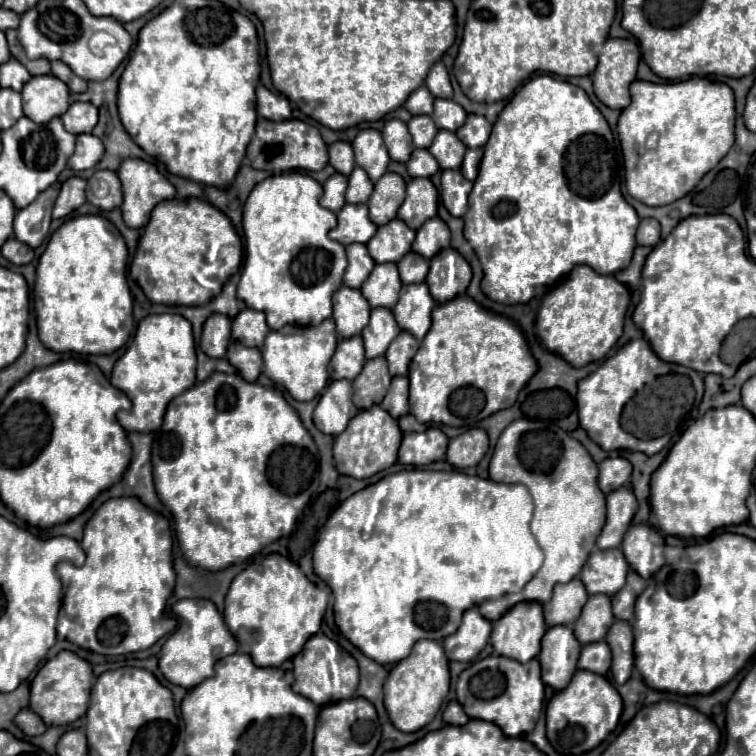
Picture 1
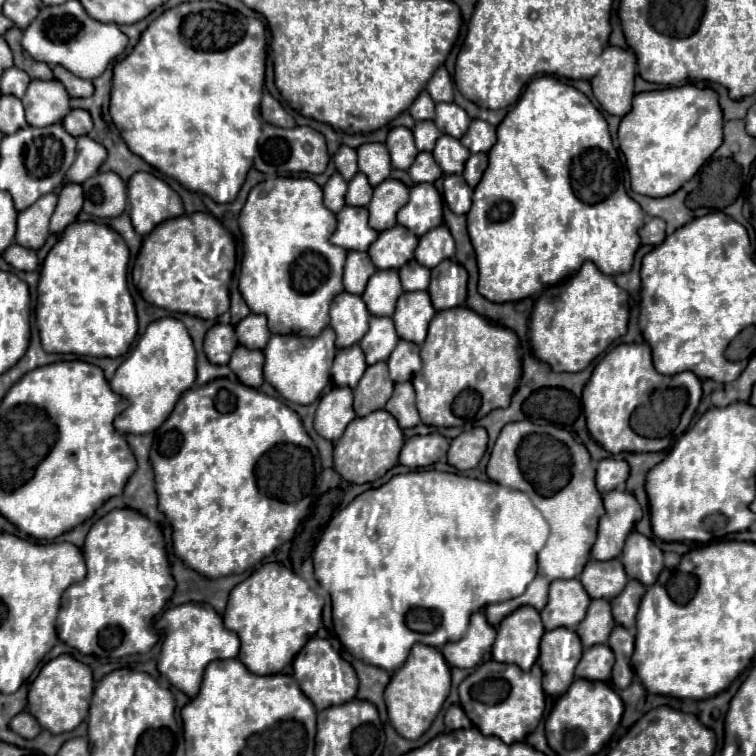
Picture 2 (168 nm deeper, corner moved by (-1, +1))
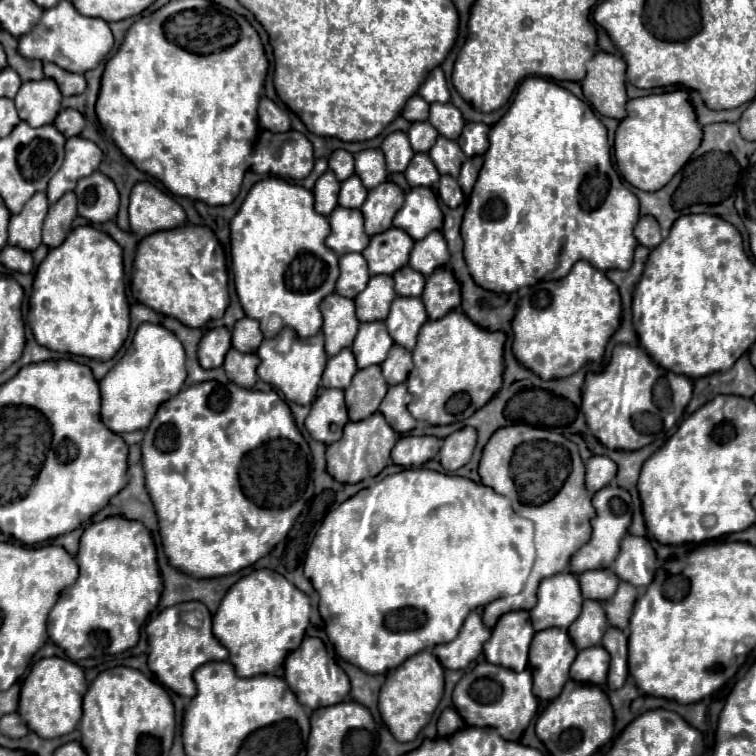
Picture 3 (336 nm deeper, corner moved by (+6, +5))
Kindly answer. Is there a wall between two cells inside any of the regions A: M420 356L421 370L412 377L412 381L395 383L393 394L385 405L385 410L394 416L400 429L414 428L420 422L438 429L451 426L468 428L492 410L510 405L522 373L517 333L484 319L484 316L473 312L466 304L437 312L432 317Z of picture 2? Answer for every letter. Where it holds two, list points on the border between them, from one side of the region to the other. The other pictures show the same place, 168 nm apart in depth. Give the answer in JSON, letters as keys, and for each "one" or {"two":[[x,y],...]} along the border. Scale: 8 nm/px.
{"A":{"two":[[411,381],[414,390],[414,405],[421,421]]}}

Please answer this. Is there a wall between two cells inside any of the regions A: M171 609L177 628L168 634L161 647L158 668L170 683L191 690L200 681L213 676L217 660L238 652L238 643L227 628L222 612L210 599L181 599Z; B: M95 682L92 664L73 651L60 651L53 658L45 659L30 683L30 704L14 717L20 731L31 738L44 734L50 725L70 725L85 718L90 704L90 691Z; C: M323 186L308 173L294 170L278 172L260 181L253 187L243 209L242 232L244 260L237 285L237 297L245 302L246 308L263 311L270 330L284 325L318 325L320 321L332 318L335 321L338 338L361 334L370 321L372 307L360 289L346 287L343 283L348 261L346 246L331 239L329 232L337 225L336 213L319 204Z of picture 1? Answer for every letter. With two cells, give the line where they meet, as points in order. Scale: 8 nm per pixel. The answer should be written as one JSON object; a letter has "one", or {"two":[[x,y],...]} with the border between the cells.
{"A":"one","B":{"two":[[28,708],[38,716],[48,725]]},"C":{"two":[[343,284],[332,294],[332,317]]}}

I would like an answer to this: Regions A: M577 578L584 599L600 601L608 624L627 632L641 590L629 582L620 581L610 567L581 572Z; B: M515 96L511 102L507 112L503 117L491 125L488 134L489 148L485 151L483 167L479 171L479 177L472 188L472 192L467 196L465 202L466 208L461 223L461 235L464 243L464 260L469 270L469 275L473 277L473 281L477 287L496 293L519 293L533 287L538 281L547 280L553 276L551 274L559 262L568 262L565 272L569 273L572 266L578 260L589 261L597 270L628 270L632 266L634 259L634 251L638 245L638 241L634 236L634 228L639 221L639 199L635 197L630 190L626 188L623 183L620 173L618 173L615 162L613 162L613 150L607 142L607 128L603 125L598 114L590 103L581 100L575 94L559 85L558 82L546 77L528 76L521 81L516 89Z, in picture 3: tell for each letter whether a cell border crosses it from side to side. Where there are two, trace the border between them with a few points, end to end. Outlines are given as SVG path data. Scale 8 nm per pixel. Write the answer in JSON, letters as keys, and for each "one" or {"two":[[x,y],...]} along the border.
{"A":{"two":[[620,581],[613,594],[601,602]]},"B":"one"}

